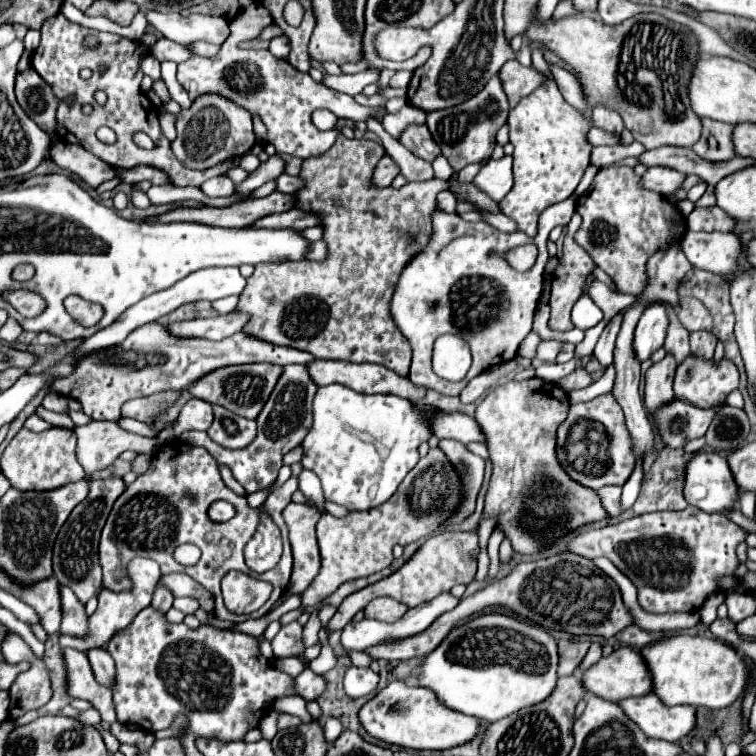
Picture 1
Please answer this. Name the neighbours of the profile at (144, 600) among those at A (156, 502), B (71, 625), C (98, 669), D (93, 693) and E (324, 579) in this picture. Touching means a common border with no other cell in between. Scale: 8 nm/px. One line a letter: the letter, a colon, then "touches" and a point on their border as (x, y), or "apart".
A: touches (143, 556)
B: touches (75, 635)
C: touches (95, 647)
D: touches (74, 648)
E: apart

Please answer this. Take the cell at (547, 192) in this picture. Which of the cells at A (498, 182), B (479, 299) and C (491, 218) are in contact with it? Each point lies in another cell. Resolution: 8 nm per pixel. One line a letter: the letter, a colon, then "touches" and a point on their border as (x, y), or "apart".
A: touches (513, 180)
B: touches (539, 217)
C: touches (510, 219)

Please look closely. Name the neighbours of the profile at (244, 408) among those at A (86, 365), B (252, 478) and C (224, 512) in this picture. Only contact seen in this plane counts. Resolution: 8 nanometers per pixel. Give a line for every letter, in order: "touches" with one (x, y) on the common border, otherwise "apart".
A: touches (235, 365)
B: touches (271, 393)
C: apart

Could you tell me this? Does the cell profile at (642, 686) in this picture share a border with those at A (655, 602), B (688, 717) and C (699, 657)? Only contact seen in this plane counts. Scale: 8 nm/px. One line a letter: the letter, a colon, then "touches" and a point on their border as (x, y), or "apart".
A: apart
B: touches (633, 695)
C: touches (646, 668)

